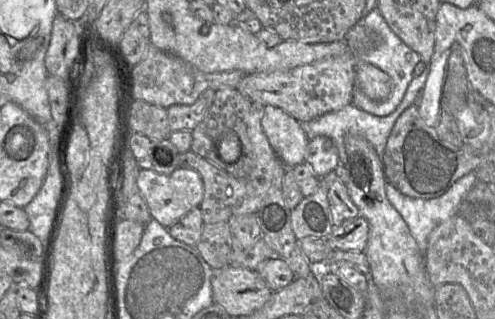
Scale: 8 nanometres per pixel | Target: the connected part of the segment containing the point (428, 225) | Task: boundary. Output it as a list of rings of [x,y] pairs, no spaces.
[[[471,172],[461,177],[443,195],[428,200],[408,197],[402,194],[399,190],[395,189],[388,182],[386,183],[385,192],[387,199],[392,204],[392,206],[400,213],[400,215],[406,222],[412,236],[418,244],[420,252],[423,255],[426,252],[428,236],[432,232],[432,230],[436,228],[440,223],[458,214],[458,207],[460,203],[478,181],[478,178],[474,177],[474,175],[475,173]]]

